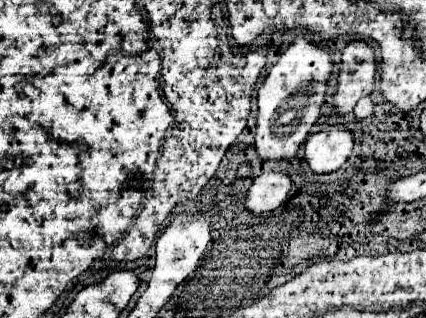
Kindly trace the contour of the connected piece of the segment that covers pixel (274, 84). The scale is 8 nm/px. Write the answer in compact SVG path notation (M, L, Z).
M302 36L288 46L280 60L268 72L264 84L258 88L256 140L254 148L262 160L292 160L298 148L306 142L310 128L320 116L326 96L326 78L330 76L330 52L324 46L314 46Z

